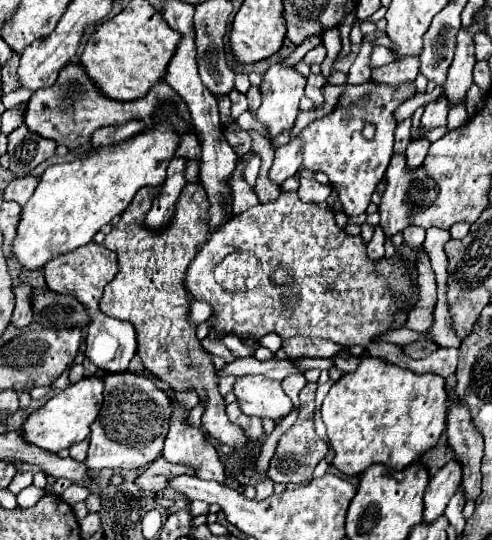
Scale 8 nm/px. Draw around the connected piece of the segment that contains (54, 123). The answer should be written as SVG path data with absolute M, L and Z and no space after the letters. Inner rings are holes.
M68 65L66 69L60 71L56 83L48 89L40 89L32 95L32 99L28 101L26 107L26 115L24 115L24 125L46 137L46 139L54 139L58 145L66 145L68 149L88 149L88 139L90 135L100 129L100 127L108 127L108 125L124 125L130 119L142 119L146 125L152 125L154 119L154 111L164 103L164 101L172 101L176 103L180 115L188 121L188 109L184 105L184 101L170 89L170 85L166 81L156 83L144 97L134 99L134 101L114 101L114 99L106 99L92 81L88 81L84 69L80 65Z

